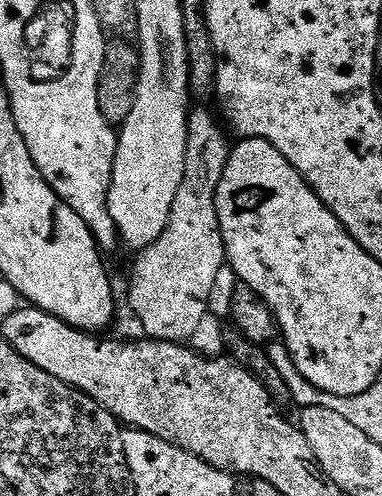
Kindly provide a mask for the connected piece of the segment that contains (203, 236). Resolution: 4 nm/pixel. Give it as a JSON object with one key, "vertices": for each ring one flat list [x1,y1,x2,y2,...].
{"vertices":[[197,106,189,114,189,133,187,134,187,158,183,170,183,182,179,182,179,194,171,206,171,214,163,234,151,246,136,253,137,261,133,264,133,273,129,276,129,304,141,323,146,337,151,340,171,340,187,342,191,336,191,346,203,356,220,356,224,353,222,319,209,312,211,286,219,270,226,267,225,243,217,217,217,191,223,178,223,170,229,161,231,140,225,137,226,129,217,125,215,117,205,106]]}

